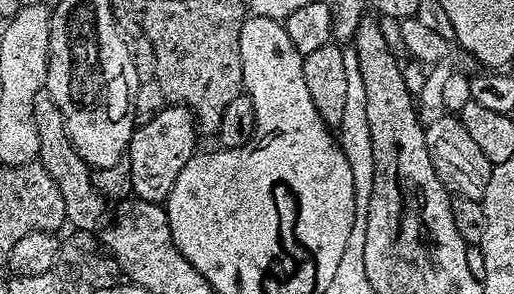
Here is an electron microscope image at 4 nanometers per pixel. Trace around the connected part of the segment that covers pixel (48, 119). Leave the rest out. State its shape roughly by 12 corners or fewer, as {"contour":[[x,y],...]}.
{"contour":[[35,96],[37,158],[66,223],[96,231],[105,198],[71,144],[59,104]]}

